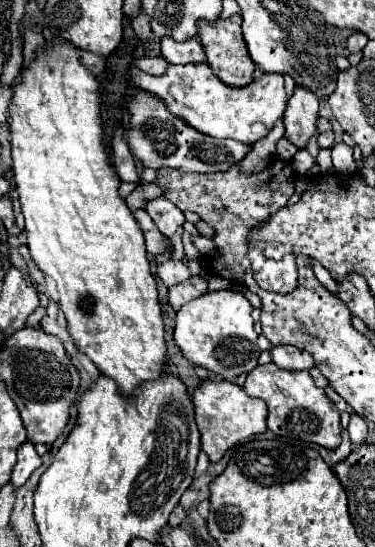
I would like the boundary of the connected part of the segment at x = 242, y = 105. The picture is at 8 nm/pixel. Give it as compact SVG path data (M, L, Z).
M207 63L199 65L169 65L167 73L161 77L147 75L139 69L131 71L133 83L143 87L145 91L157 95L165 101L165 107L185 121L189 127L197 129L199 133L217 137L217 139L235 139L247 145L263 139L275 125L279 117L283 117L287 95L283 87L283 77L277 73L265 73L257 81L249 83L247 87L235 89L221 83Z

